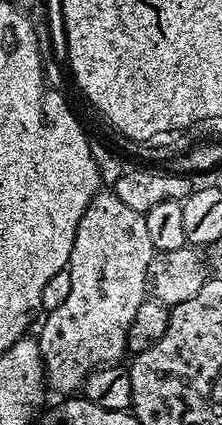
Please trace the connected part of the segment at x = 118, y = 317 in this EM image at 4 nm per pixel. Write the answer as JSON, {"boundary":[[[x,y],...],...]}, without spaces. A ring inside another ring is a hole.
{"boundary":[[[115,190],[97,191],[90,205],[86,205],[82,221],[78,221],[78,233],[74,233],[74,249],[66,268],[70,273],[70,293],[58,309],[43,316],[44,324],[38,334],[44,377],[51,390],[53,387],[56,391],[68,391],[64,393],[79,392],[92,371],[123,360],[120,358],[128,351],[128,330],[134,321],[134,313],[138,313],[138,305],[146,298],[148,266],[153,254],[144,212],[130,209],[130,205],[118,201]]]}

